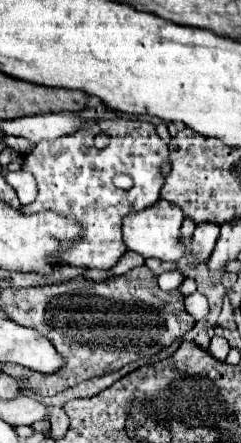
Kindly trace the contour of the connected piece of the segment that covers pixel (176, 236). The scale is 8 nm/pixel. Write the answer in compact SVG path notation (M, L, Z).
M159 198L153 206L141 210L141 212L133 212L133 214L125 216L125 222L123 222L123 242L125 242L125 246L129 250L141 254L143 258L159 258L159 260L177 262L187 252L185 244L181 242L181 234L179 234L181 222L183 222L181 208Z

